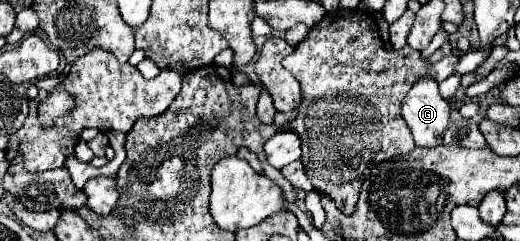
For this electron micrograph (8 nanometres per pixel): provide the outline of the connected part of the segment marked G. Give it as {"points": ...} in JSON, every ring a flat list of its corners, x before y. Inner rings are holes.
{"points":[[421,78,403,98,401,116,411,128,415,146,435,148,441,134,449,126,451,106,439,94,439,84,433,78]]}

